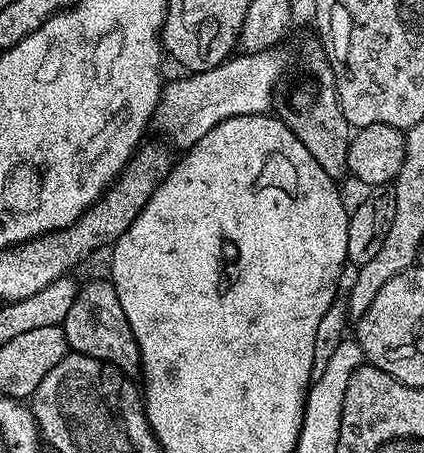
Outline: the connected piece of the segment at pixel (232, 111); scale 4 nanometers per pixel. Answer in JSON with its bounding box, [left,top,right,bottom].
[155,48,285,151]

